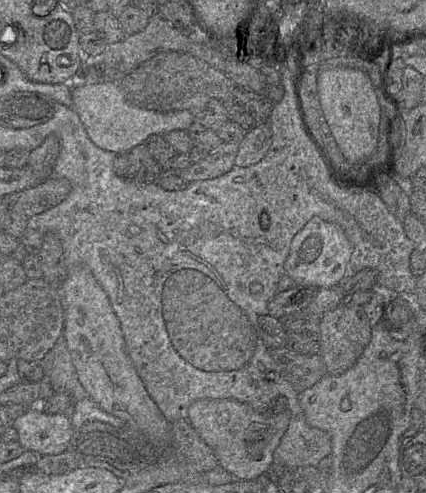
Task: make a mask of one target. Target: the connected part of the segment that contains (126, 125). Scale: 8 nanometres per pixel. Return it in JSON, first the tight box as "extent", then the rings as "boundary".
{"extent":[72,77,194,153],"boundary":[[[78,77],[72,84],[72,108],[78,114],[91,141],[99,148],[113,152],[128,153],[144,143],[151,135],[165,135],[174,130],[187,131],[194,122],[188,110],[157,112],[130,103],[118,82],[98,81],[96,78]]]}

